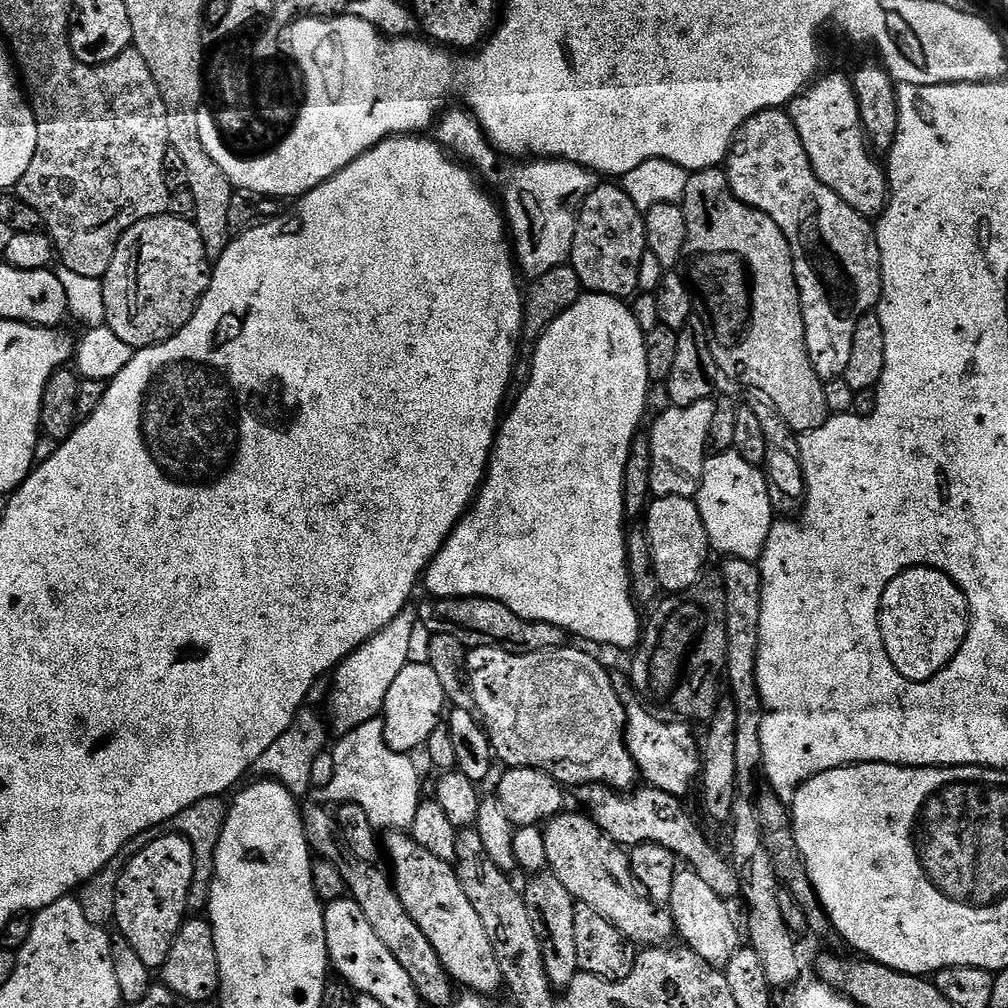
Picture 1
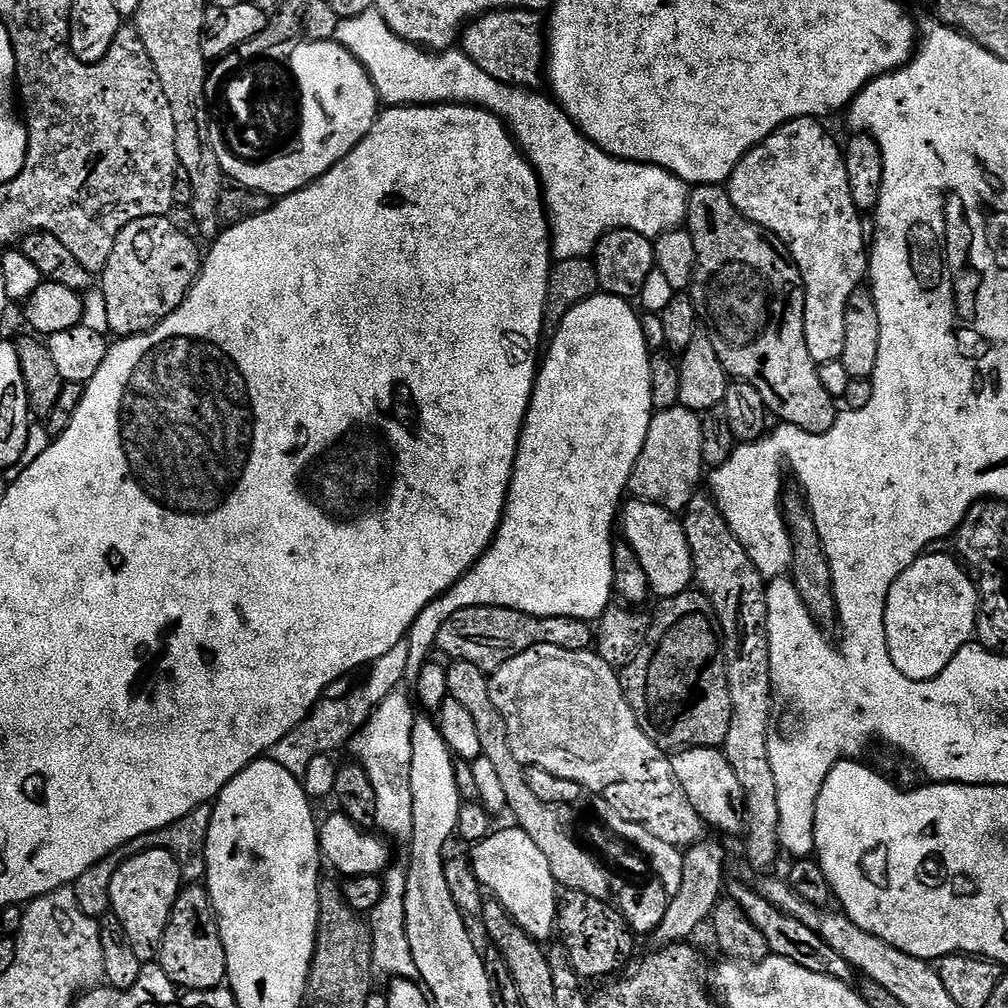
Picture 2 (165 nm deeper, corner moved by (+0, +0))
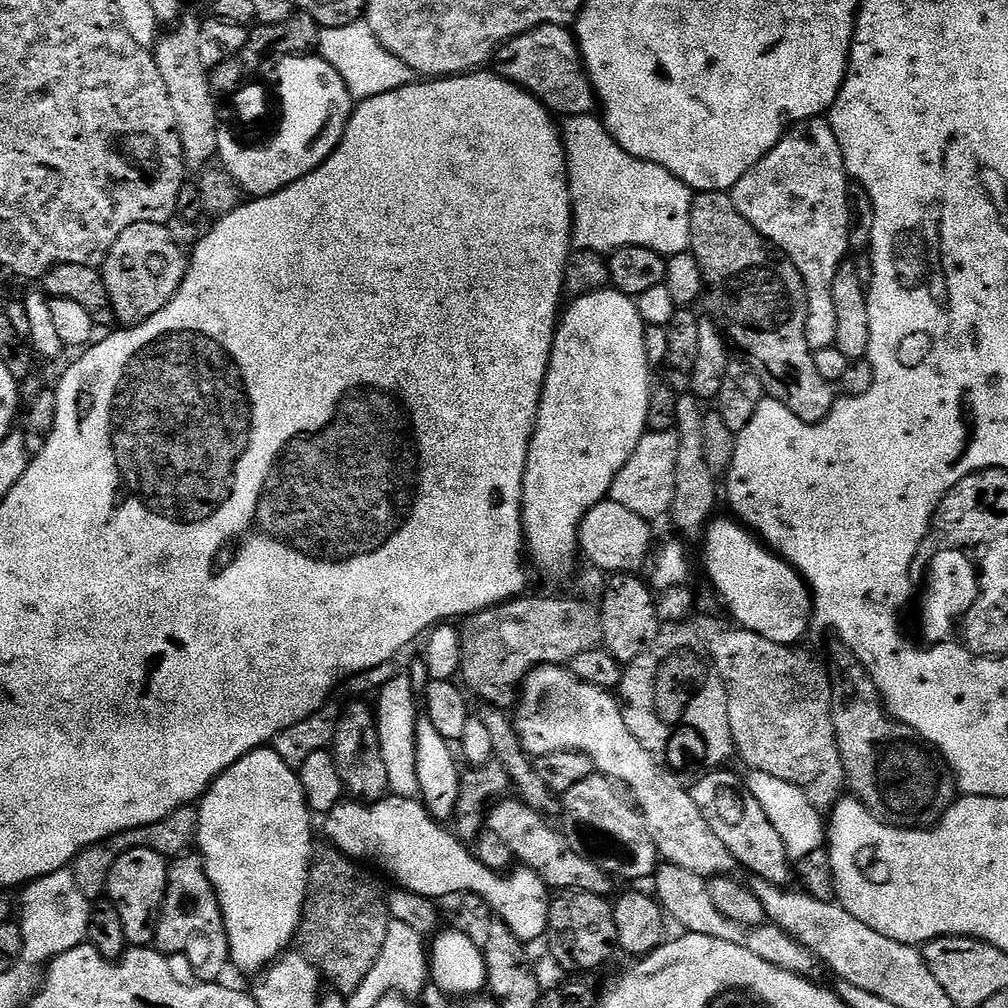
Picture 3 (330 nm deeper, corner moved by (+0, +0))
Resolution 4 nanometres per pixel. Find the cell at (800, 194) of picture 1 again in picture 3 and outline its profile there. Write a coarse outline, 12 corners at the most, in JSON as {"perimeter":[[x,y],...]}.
{"perimeter":[[827,119],[794,124],[730,189],[833,347],[850,177]]}

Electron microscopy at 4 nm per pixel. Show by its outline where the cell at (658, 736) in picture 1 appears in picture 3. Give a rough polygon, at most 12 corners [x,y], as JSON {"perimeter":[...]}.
{"perimeter":[[745,777],[690,791],[737,865],[781,886],[794,868]]}

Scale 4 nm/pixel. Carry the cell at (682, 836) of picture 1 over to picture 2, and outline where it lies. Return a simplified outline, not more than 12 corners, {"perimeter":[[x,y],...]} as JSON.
{"perimeter":[[755,887],[730,899],[771,955],[853,983],[854,970],[818,932],[775,908]]}

